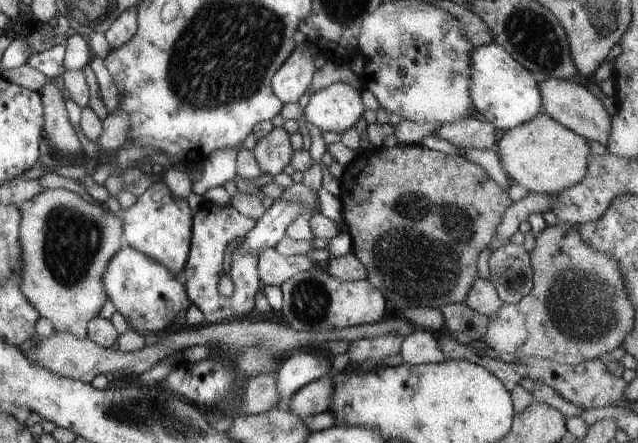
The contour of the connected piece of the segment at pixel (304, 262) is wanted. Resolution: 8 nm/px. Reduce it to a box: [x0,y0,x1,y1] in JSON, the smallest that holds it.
[257,248,322,286]

